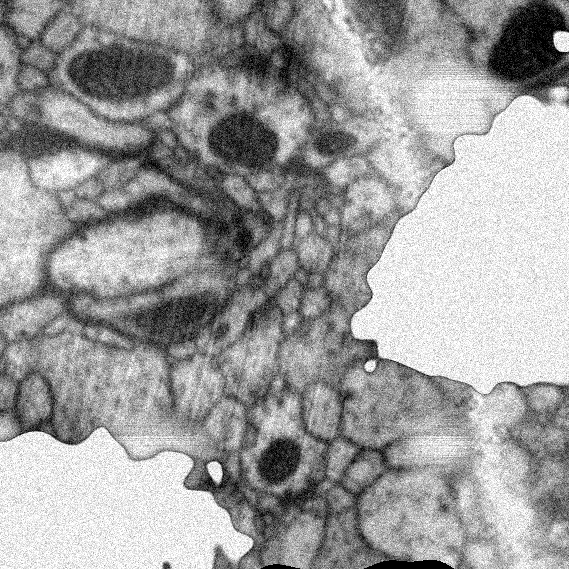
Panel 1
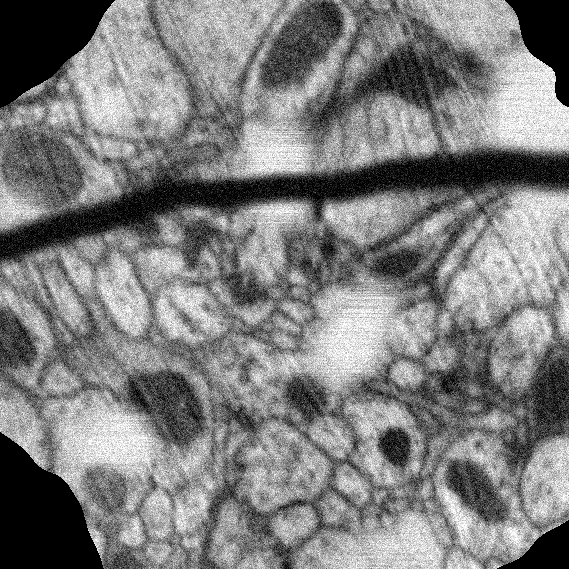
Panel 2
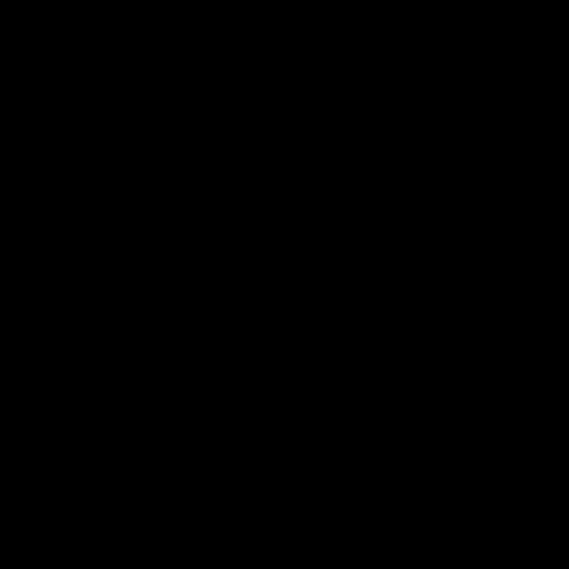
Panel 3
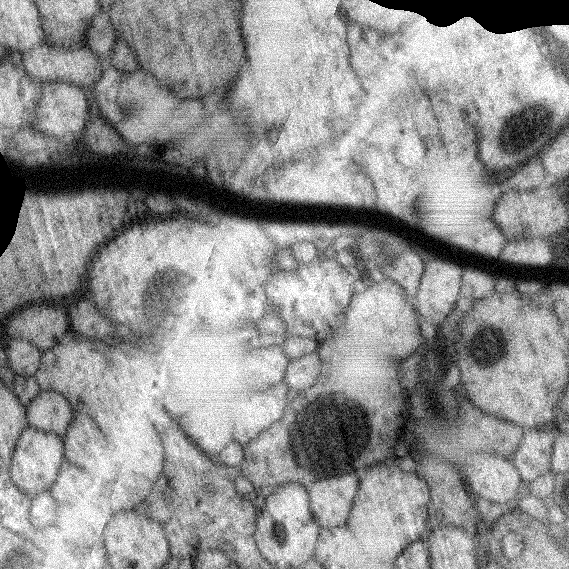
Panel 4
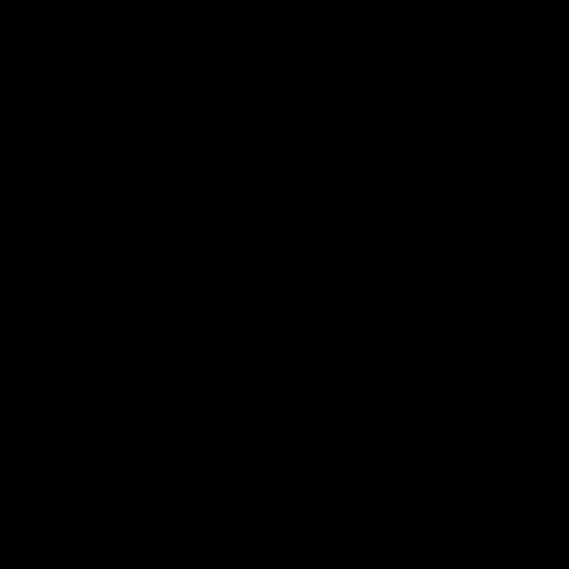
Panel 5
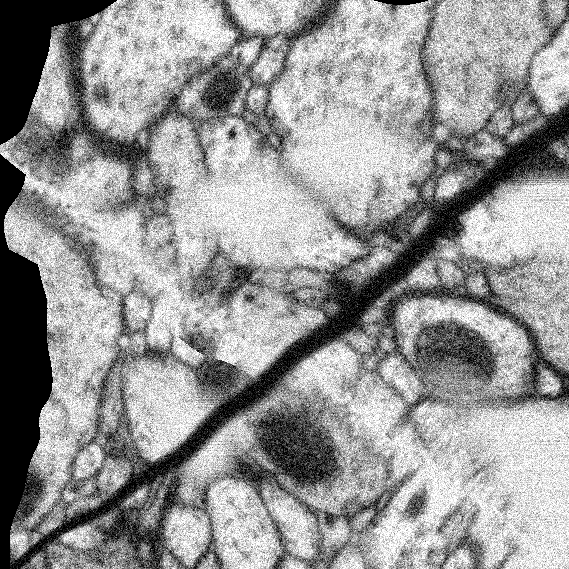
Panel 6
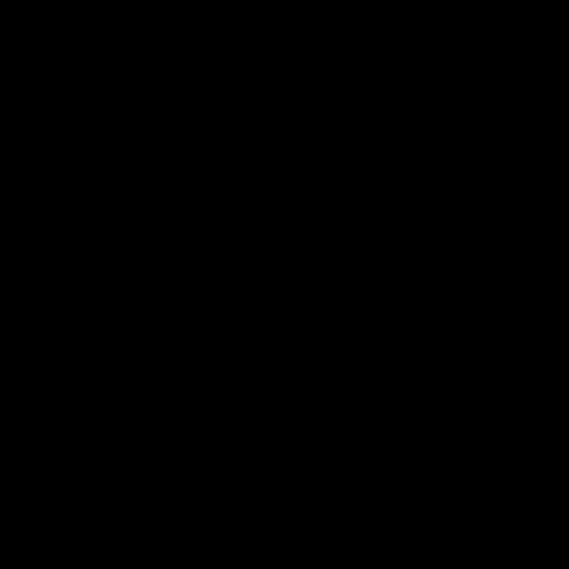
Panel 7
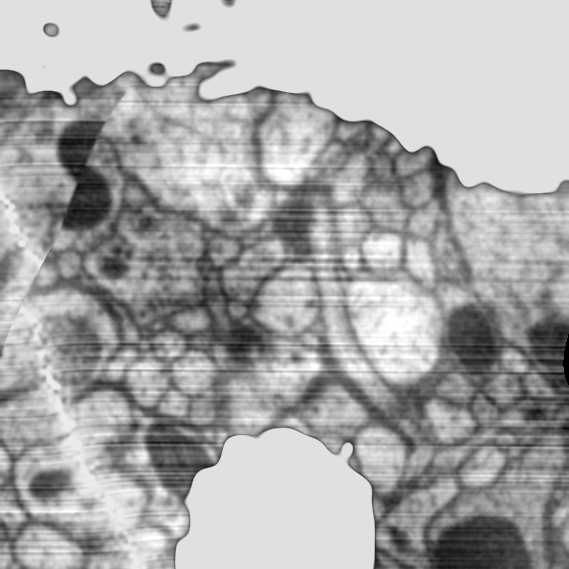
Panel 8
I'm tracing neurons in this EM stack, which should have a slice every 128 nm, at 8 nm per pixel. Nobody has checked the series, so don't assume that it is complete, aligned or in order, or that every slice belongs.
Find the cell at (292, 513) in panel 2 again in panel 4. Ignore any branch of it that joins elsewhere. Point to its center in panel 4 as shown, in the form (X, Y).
(411, 565)

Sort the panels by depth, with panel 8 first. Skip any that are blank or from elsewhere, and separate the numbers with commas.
8, 6, 4, 2, 1

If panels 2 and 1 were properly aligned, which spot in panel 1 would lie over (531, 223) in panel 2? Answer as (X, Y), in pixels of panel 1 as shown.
(67, 372)

